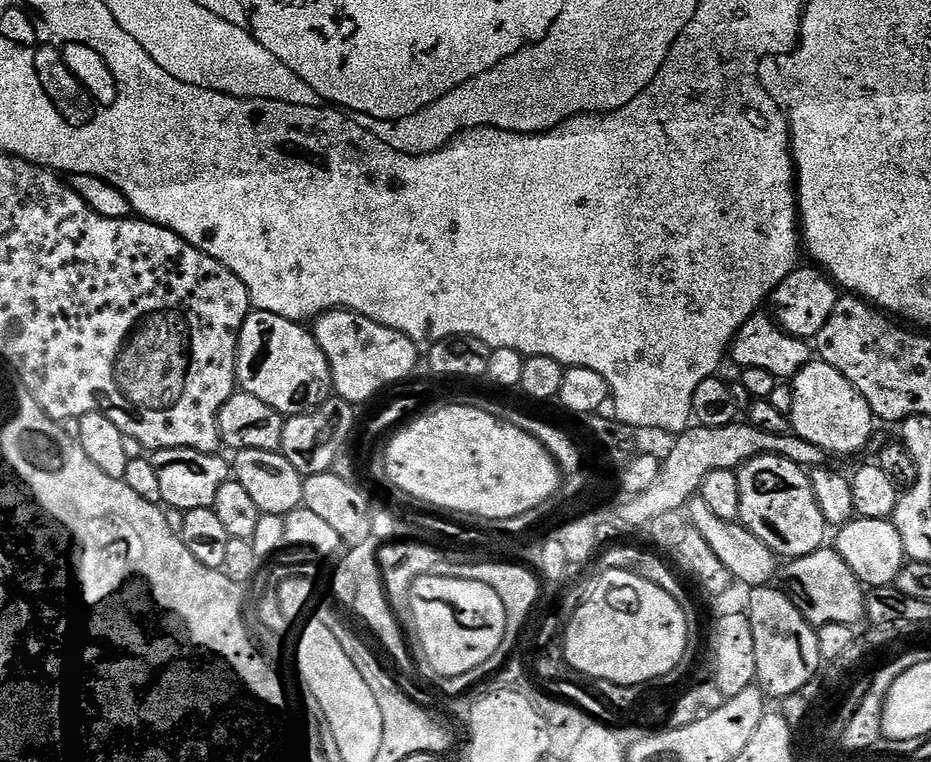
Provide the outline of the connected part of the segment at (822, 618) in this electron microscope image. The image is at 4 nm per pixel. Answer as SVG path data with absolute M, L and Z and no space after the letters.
M825 546L819 548L814 554L806 554L798 556L787 561L788 564L783 565L782 580L784 576L783 591L794 602L794 606L798 606L798 610L810 623L817 629L826 626L830 622L842 622L853 626L859 625L859 620L863 621L866 616L866 588L861 584L858 577L852 573L850 566L846 566L846 562L836 552L835 547Z

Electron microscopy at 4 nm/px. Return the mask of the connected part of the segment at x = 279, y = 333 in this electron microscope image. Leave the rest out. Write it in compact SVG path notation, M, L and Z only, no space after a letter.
M249 311L240 331L236 351L236 378L239 387L254 398L266 402L281 417L314 411L329 399L333 391L330 366L326 354L318 346L315 335L303 323L287 320L278 314Z

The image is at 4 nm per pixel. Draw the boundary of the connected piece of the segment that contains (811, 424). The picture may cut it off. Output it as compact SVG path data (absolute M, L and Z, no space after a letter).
M813 358L797 376L791 377L790 428L795 435L818 446L825 454L848 456L860 452L872 440L874 417L866 398L847 378L825 360Z

